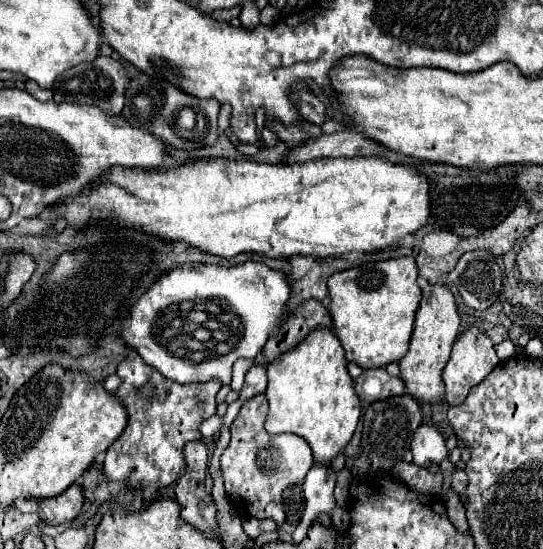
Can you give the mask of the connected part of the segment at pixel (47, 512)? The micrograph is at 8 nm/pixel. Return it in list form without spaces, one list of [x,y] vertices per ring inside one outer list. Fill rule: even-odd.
[[[71,484],[65,492],[53,498],[43,498],[39,504],[39,516],[45,524],[57,526],[63,522],[71,522],[79,516],[83,506],[83,494],[77,484]]]

